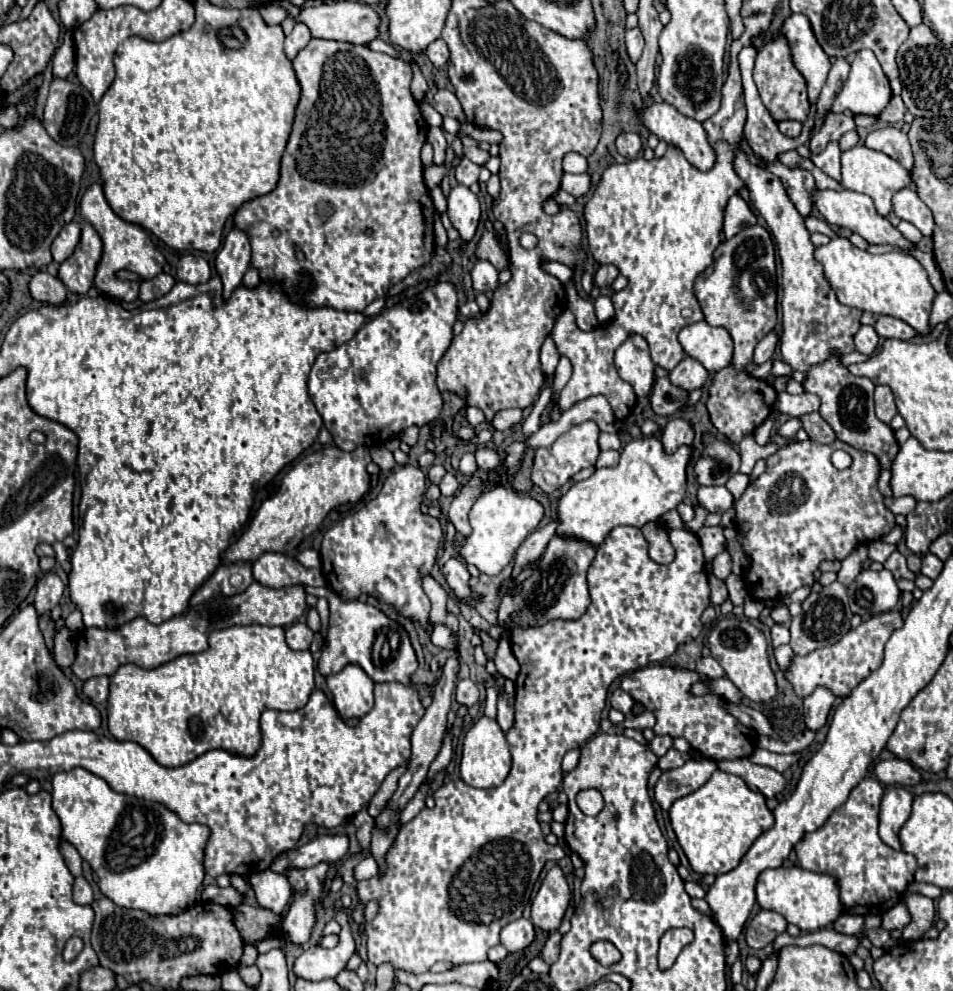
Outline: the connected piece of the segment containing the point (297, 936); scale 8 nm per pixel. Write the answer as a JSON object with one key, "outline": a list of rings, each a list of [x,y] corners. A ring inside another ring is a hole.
{"outline":[[[317,863],[311,869],[293,869],[287,879],[293,885],[295,901],[291,903],[287,915],[283,917],[281,937],[291,943],[305,943],[315,927],[315,905],[323,895],[323,881],[327,877],[330,864]]]}

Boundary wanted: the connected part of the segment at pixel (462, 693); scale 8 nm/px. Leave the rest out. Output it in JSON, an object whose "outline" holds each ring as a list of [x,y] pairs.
{"outline":[[[463,679],[463,681],[457,683],[457,695],[455,697],[457,697],[457,701],[461,705],[471,707],[471,705],[475,705],[479,701],[479,689],[471,679]]]}

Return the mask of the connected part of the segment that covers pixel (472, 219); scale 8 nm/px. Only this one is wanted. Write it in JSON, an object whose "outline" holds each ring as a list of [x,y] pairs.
{"outline":[[[457,185],[451,189],[447,197],[447,207],[449,207],[447,215],[451,223],[457,227],[457,231],[461,233],[461,239],[471,241],[477,231],[479,215],[481,215],[477,195],[473,195],[469,187]]]}

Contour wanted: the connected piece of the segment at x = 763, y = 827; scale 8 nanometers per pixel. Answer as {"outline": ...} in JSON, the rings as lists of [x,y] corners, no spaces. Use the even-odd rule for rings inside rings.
{"outline":[[[719,769],[701,789],[677,799],[669,809],[669,819],[691,869],[701,875],[721,875],[735,869],[753,841],[773,827],[773,813],[767,809],[765,797],[751,791],[741,777]]]}

